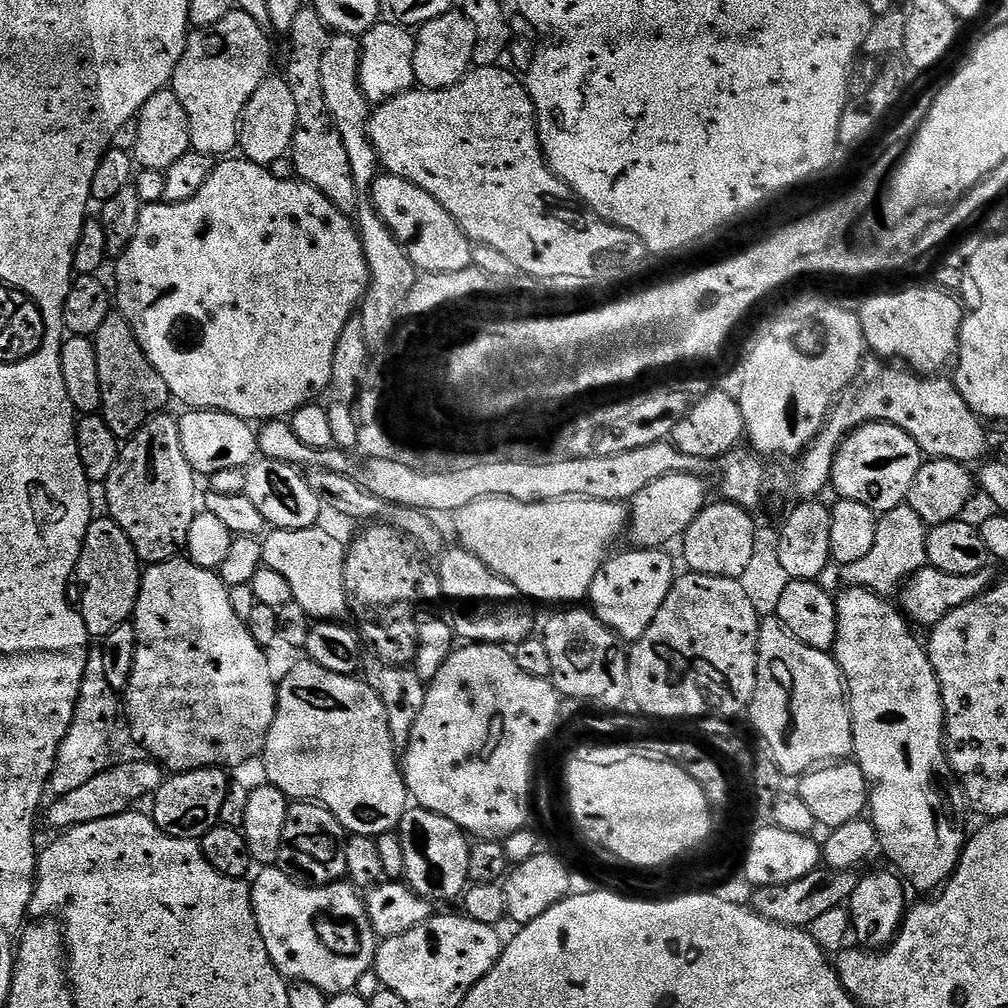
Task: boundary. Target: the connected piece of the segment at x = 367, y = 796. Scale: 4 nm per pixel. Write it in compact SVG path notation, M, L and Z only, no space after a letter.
M307 658L301 660L301 664L294 665L285 674L284 680L282 676L278 684L274 722L270 726L270 734L266 738L266 746L262 753L264 772L268 775L265 776L267 783L273 784L278 790L282 790L282 794L288 797L289 801L311 802L313 804L320 804L326 810L330 810L330 814L334 814L334 818L338 818L338 822L344 827L345 833L375 838L387 832L396 832L405 812L410 807L410 797L408 788L404 784L404 774L401 765L398 763L398 750L392 745L392 739L390 738L390 726L386 722L386 710L382 706L378 694L374 694L372 687L363 679L356 676L334 674L330 670L322 670L322 666L318 666L313 660Z

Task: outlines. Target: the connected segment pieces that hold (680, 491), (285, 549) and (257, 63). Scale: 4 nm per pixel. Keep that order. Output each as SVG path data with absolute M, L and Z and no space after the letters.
M671 472L668 476L650 482L630 501L630 523L627 535L632 535L632 544L637 548L663 549L671 540L679 541L684 531L698 518L709 499L708 488L699 475L691 472Z
M318 527L302 530L277 528L263 537L260 545L263 567L284 577L295 604L316 622L340 622L349 615L348 595L344 585L345 545L330 538Z
M237 10L226 14L222 22L195 29L189 35L188 44L172 75L170 91L178 98L178 102L182 102L182 110L186 110L192 139L191 151L201 152L213 158L224 158L237 151L244 107L259 84L273 71L272 44L264 33L264 27L261 21L250 14Z

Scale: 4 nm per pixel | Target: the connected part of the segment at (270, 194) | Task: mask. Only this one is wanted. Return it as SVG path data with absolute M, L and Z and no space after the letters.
M224 158L213 167L210 178L206 178L206 186L202 186L202 190L198 190L198 194L194 194L194 198L190 198L186 202L178 202L177 204L145 204L140 209L138 214L138 230L134 230L134 238L130 242L130 246L126 246L126 250L115 261L116 264L116 288L114 284L114 304L118 309L119 315L124 317L129 326L132 327L132 332L136 336L137 342L140 344L140 349L146 354L146 358L154 366L154 370L158 370L158 374L162 374L162 378L166 382L168 391L173 401L181 400L188 410L198 408L209 408L215 412L229 412L238 418L249 422L263 422L265 420L278 420L281 418L291 417L293 412L296 412L304 404L313 403L317 399L316 396L320 391L322 393L329 387L332 380L332 367L334 366L335 347L338 346L339 335L342 334L343 327L346 326L347 320L359 309L364 295L368 292L368 266L366 264L366 254L364 247L360 241L360 233L357 225L352 224L347 215L338 211L326 197L318 190L314 190L311 186L301 182L299 179L294 180L279 180L274 178L274 174L270 174L267 167L256 165L254 162L245 158Z

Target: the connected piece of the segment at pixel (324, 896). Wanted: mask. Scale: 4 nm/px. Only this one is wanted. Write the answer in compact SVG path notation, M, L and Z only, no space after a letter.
M264 866L257 872L260 873L256 881L250 884L252 909L272 967L289 981L314 986L329 998L353 991L358 978L373 967L378 947L378 938L372 933L361 893L347 882L327 884L321 888L298 884L282 874L278 866Z

